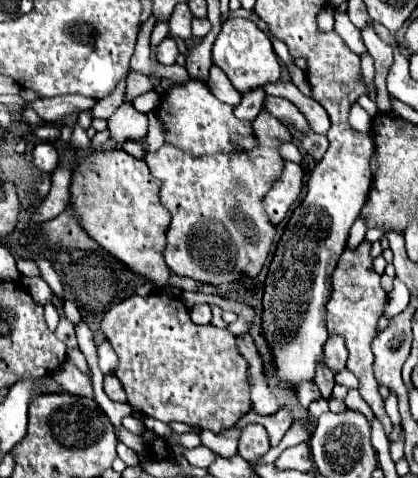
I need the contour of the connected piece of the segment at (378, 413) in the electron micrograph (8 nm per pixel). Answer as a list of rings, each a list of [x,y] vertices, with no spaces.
[[[369,241],[359,243],[355,249],[347,247],[341,253],[339,263],[333,271],[331,285],[333,285],[333,289],[331,289],[331,299],[327,303],[327,329],[329,329],[329,333],[341,335],[345,339],[347,349],[349,349],[347,369],[359,379],[361,397],[373,409],[375,417],[383,425],[385,435],[389,437],[393,431],[393,425],[385,413],[385,407],[383,407],[383,399],[379,395],[379,383],[373,377],[373,353],[371,353],[371,341],[377,337],[377,321],[381,319],[381,315],[385,311],[387,293],[381,287],[381,275],[375,273],[375,269],[373,269],[373,255],[371,255]]]

